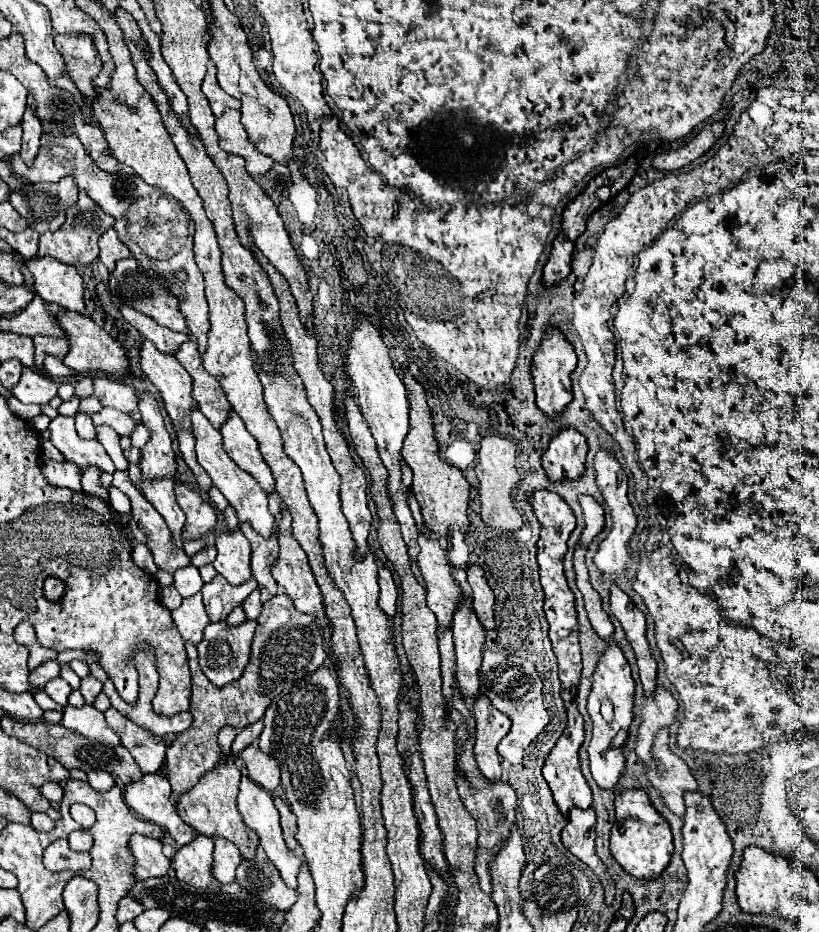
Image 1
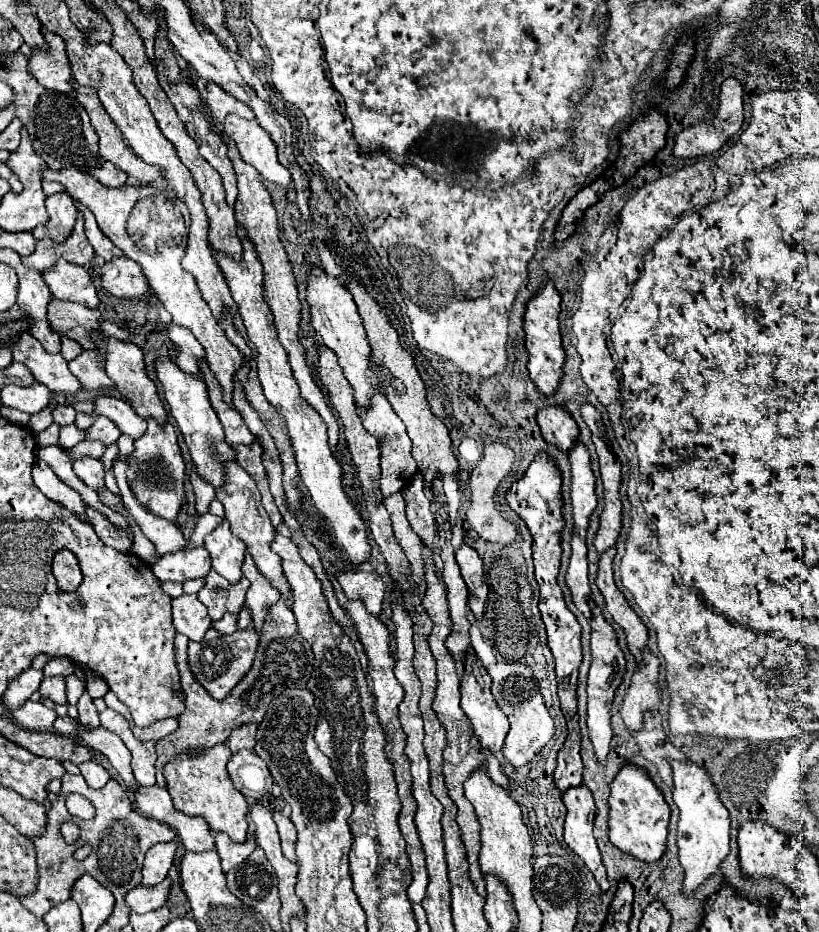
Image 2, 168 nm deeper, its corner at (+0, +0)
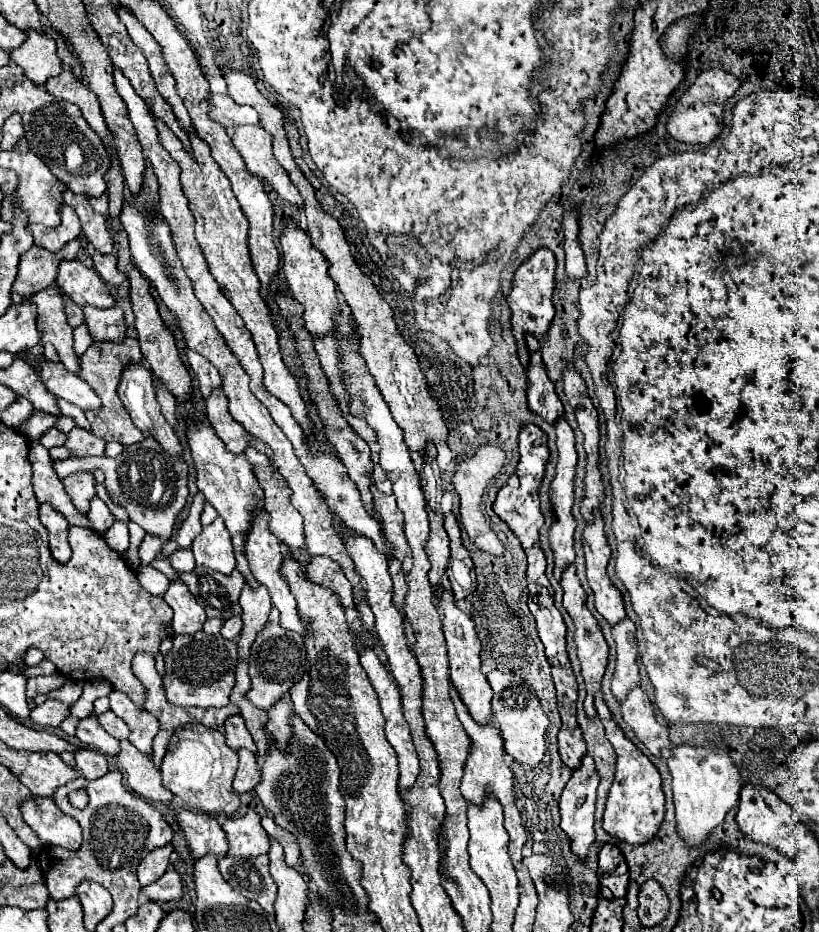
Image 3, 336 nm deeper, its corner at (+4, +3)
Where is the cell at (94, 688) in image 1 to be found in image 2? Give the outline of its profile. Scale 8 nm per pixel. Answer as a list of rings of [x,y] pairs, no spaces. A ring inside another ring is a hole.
[[[88,692],[82,694],[80,702],[78,702],[78,712],[80,712],[80,718],[78,722],[84,726],[84,730],[94,730],[100,726],[100,720],[98,720],[98,712],[92,704],[92,698],[88,696]]]

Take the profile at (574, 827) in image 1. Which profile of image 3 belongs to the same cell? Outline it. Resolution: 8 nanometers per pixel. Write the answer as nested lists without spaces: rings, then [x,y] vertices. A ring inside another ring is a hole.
[[[590,755],[584,757],[584,763],[580,769],[576,769],[566,783],[562,797],[560,797],[560,815],[562,815],[562,831],[570,837],[572,851],[580,857],[586,859],[590,845],[594,843],[594,801],[596,801],[596,787],[598,787],[598,773],[594,769],[594,759]]]

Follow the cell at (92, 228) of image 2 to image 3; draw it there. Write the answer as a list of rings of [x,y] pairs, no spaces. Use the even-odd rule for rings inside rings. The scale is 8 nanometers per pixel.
[[[64,191],[62,199],[64,199],[66,205],[70,205],[78,213],[80,223],[82,223],[82,233],[94,245],[94,249],[100,251],[102,255],[112,253],[112,249],[114,249],[112,233],[106,227],[106,219],[92,211],[92,207],[88,203],[88,197],[86,195],[76,195],[72,191]]]

